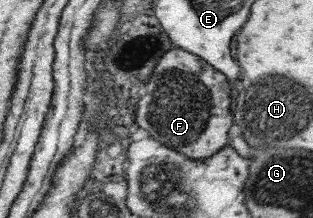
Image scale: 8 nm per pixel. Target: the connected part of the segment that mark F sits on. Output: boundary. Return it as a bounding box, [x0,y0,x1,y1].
[136,47,234,159]

